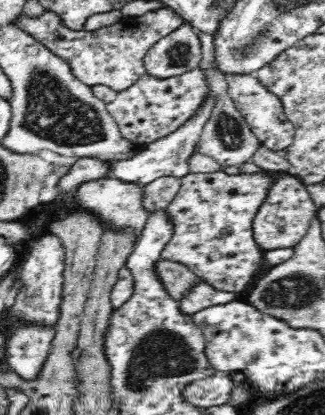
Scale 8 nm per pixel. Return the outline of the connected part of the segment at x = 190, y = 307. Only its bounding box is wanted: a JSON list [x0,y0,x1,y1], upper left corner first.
[179,278,239,316]

